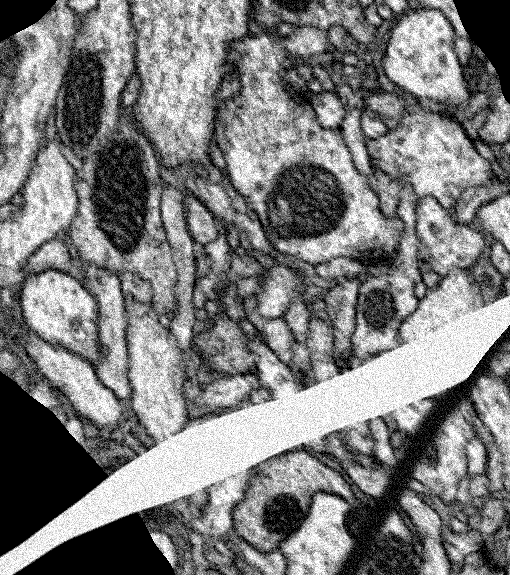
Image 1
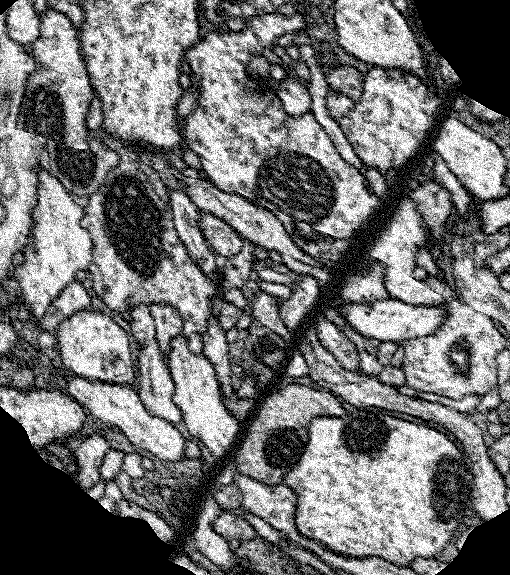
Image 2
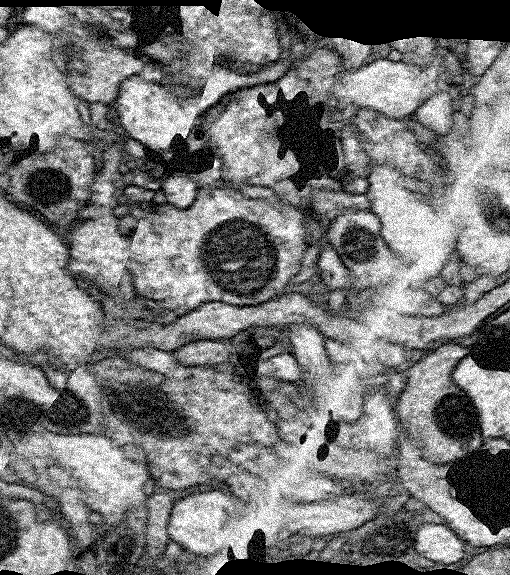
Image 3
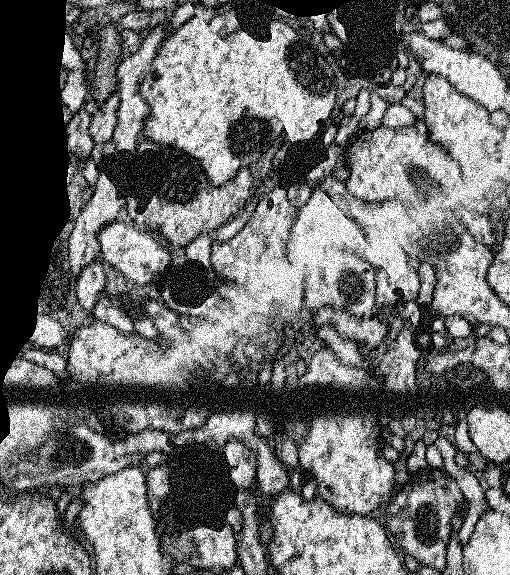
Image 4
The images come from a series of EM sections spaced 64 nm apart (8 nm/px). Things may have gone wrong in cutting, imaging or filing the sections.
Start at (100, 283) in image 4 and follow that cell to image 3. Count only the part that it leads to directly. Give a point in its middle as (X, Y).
(305, 486)

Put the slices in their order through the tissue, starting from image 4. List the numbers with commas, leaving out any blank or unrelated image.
4, 3, 2, 1

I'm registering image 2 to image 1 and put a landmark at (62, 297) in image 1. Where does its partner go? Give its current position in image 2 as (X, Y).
(97, 336)

